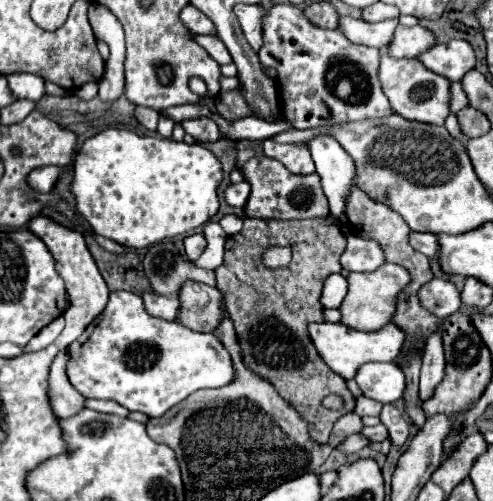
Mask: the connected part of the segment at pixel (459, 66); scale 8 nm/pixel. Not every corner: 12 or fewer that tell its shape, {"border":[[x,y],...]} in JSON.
{"border":[[466,40],[436,44],[418,58],[448,80],[476,66]]}

